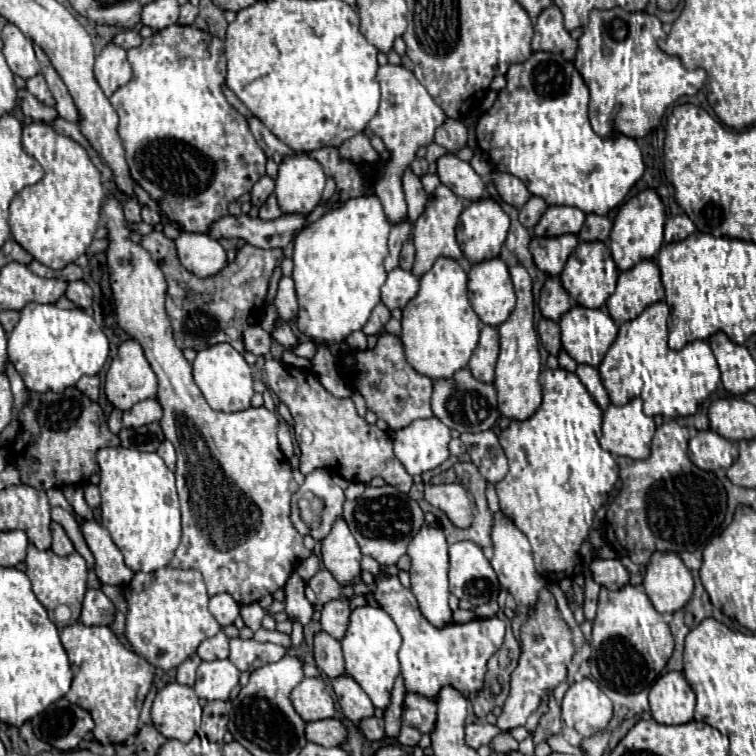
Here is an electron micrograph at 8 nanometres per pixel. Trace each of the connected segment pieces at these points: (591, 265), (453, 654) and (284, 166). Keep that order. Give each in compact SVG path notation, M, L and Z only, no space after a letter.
M578 244L578 248L572 252L560 274L564 290L570 294L570 298L576 304L584 308L602 308L610 298L610 294L614 292L616 280L618 280L618 268L614 260L610 260L606 244Z
M398 576L378 580L374 596L402 634L402 648L398 652L398 658L408 692L436 700L444 686L452 686L468 698L474 698L482 690L488 660L504 644L506 624L498 616L474 618L464 624L454 622L444 628L436 628L422 616L414 594L400 584Z
M298 152L282 160L274 190L282 214L308 216L320 204L324 184L322 166L308 154Z

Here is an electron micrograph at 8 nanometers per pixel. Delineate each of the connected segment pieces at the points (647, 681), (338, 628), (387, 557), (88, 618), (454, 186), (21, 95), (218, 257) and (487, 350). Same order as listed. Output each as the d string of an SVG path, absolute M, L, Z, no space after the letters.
M626 584L620 590L608 590L602 586L590 646L592 656L588 664L592 678L604 688L630 694L650 688L656 682L672 656L674 638L662 614L650 604L640 586Z
M330 600L330 602L324 604L320 624L322 624L322 630L328 632L332 638L342 640L346 630L348 630L348 622L350 622L348 618L350 618L348 602L344 602L344 600Z
M366 486L366 492L356 498L356 500L346 500L344 504L344 520L354 534L360 550L364 556L372 556L384 566L394 566L402 554L406 554L408 540L418 528L424 524L424 512L420 506L408 496L398 492L392 486L382 486L382 488L372 488Z
M88 590L82 604L80 622L84 626L110 626L114 620L114 604L102 590Z
M446 154L438 158L438 176L444 186L448 186L458 198L468 202L478 202L486 196L484 180L474 172L470 162L456 158L454 154Z
M18 90L18 104L24 112L24 116L30 116L32 120L38 122L52 122L54 118L58 118L58 112L54 108L44 106L42 102L38 102L30 92L26 90Z
M182 232L174 242L178 248L178 258L190 274L210 278L226 268L226 250L212 236Z
M482 326L480 342L468 364L468 370L474 374L476 380L494 384L494 368L496 368L496 360L498 360L498 350L500 350L498 330L492 326Z

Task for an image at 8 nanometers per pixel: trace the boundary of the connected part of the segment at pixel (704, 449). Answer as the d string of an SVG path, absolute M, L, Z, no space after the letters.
M704 430L690 438L688 456L698 468L714 472L718 468L730 468L738 458L738 448L716 432Z

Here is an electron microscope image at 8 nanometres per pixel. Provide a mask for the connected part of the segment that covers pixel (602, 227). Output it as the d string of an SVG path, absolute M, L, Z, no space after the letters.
M590 214L586 216L586 222L578 234L580 242L606 242L610 236L612 222L606 216L596 216Z

